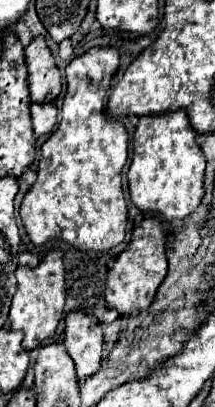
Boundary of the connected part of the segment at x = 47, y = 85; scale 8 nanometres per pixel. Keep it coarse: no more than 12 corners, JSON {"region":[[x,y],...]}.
{"region":[[35,37],[25,47],[31,101],[51,103],[63,89],[59,67]]}

